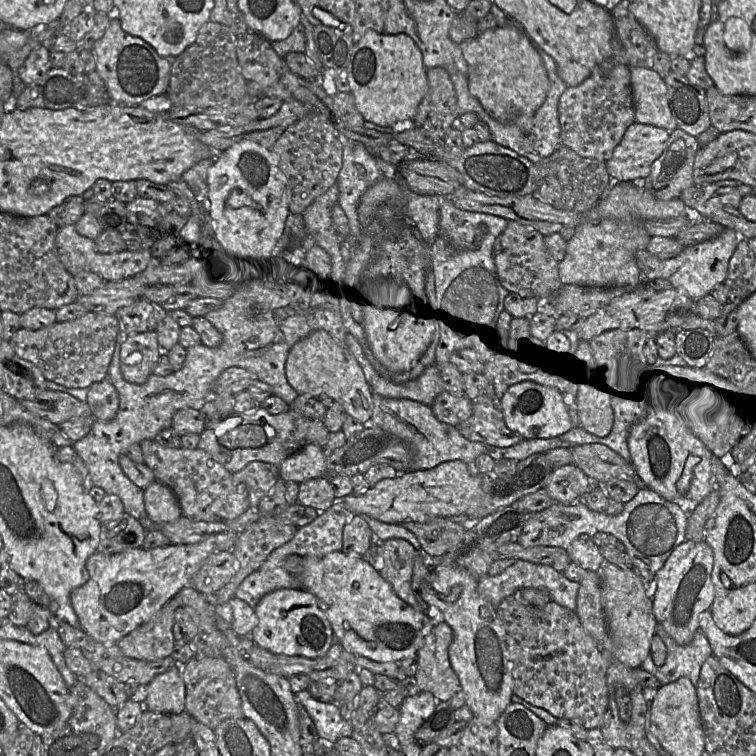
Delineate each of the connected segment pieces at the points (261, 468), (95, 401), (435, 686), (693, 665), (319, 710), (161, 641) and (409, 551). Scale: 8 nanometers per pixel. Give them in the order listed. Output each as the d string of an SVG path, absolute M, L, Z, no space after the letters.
M251 462L242 470L232 474L235 485L246 484L250 508L257 508L260 500L278 482L279 467L264 462Z
M108 376L87 389L86 403L94 420L107 422L116 417L119 410L119 395Z
M445 623L435 625L425 637L423 645L417 650L418 669L414 676L419 691L427 691L434 695L437 701L450 701L461 690L458 676L452 669L449 661L448 649L453 640L453 631Z
M656 624L655 634L666 645L667 659L664 665L656 666L649 654L640 668L655 676L662 685L666 685L684 677L696 687L703 663L712 656L707 637L698 630L687 645L678 644L660 624Z
M307 690L296 693L295 696L314 722L321 745L334 745L341 738L351 737L351 722L341 717L340 708L336 704L320 702Z
M172 597L146 623L122 637L117 646L130 658L155 661L171 656L175 639L172 632L178 601Z
M393 538L377 541L383 559L380 575L392 586L396 595L417 611L424 612L422 598L411 587L417 550L407 540Z

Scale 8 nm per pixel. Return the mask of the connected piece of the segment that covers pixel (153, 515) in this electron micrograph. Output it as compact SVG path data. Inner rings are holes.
M159 481L143 491L147 517L156 525L173 522L181 517L181 509L172 490Z

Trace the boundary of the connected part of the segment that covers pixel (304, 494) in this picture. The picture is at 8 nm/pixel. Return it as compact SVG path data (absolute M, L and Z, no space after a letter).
M319 477L299 484L297 502L312 507L320 513L332 507L336 502L329 477Z

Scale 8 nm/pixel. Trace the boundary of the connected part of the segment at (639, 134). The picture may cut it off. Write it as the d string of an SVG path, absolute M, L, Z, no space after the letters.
M635 121L627 128L611 158L606 161L607 173L614 182L644 180L650 174L653 162L662 154L669 135L666 129Z

